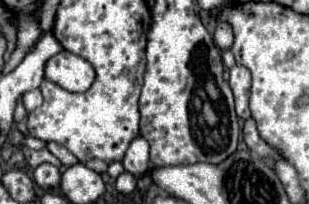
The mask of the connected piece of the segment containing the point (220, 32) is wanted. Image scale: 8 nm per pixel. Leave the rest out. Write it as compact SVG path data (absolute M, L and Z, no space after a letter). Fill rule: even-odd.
M220 22L216 32L214 32L214 42L218 44L218 48L224 52L224 50L230 50L232 44L234 44L234 34L232 34L232 28L226 24L226 22Z

